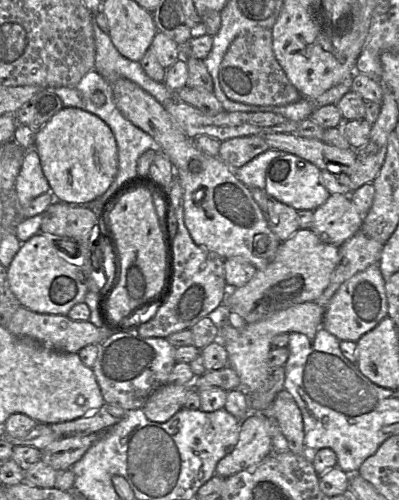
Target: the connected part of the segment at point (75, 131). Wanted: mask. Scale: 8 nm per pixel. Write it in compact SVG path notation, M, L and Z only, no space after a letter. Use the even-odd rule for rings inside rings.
M63 107L34 134L33 148L37 151L41 168L55 200L69 204L87 204L103 195L118 171L118 149L109 126L99 117L73 107Z

